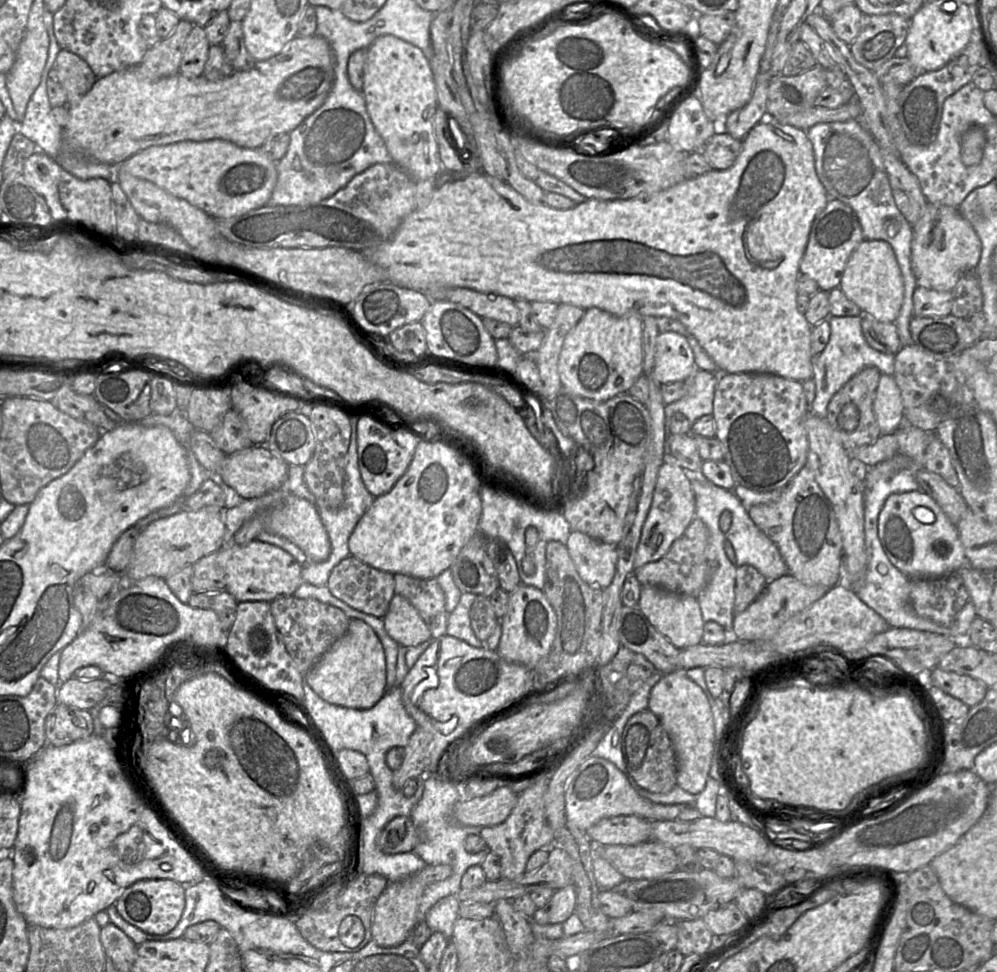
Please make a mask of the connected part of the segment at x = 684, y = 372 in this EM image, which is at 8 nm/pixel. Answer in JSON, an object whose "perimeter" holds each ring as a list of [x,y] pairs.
{"perimeter":[[[672,331],[656,339],[655,360],[650,377],[660,385],[684,381],[696,370],[693,350],[687,339]]]}

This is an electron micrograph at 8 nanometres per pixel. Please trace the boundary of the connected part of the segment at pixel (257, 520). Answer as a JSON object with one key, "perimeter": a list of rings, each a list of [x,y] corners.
{"perimeter":[[[288,495],[283,501],[254,515],[245,521],[234,534],[232,543],[243,546],[256,539],[261,532],[284,537],[297,545],[313,563],[326,561],[331,553],[331,543],[327,531],[321,521],[318,509],[310,501],[294,495]]]}

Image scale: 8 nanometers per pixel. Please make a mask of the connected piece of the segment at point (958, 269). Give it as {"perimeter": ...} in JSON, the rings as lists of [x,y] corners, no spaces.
{"perimeter":[[[928,203],[912,232],[911,262],[917,286],[952,292],[960,277],[979,262],[981,241],[958,208]]]}

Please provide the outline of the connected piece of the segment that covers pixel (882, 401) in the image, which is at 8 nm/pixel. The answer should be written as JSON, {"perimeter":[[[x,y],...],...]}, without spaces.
{"perimeter":[[[892,375],[880,377],[873,410],[881,434],[892,434],[904,423],[901,392]]]}

